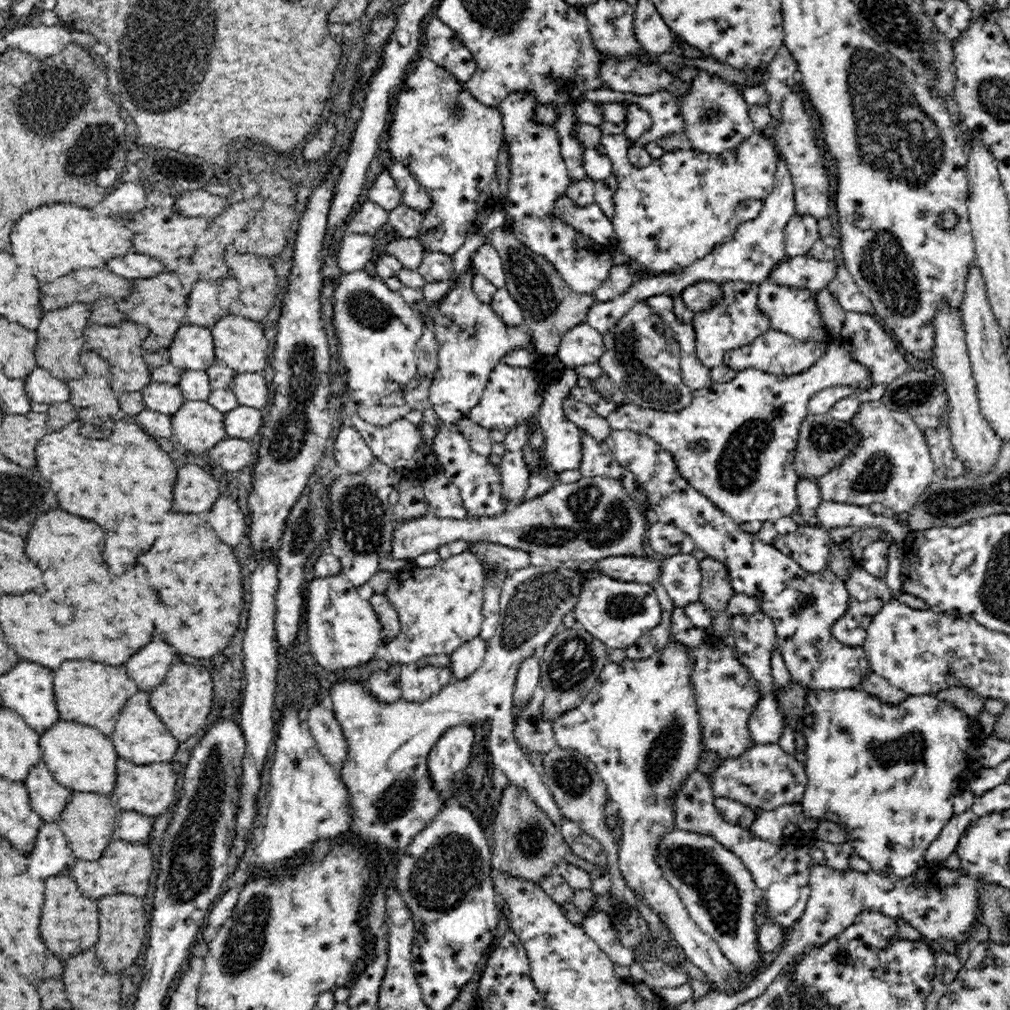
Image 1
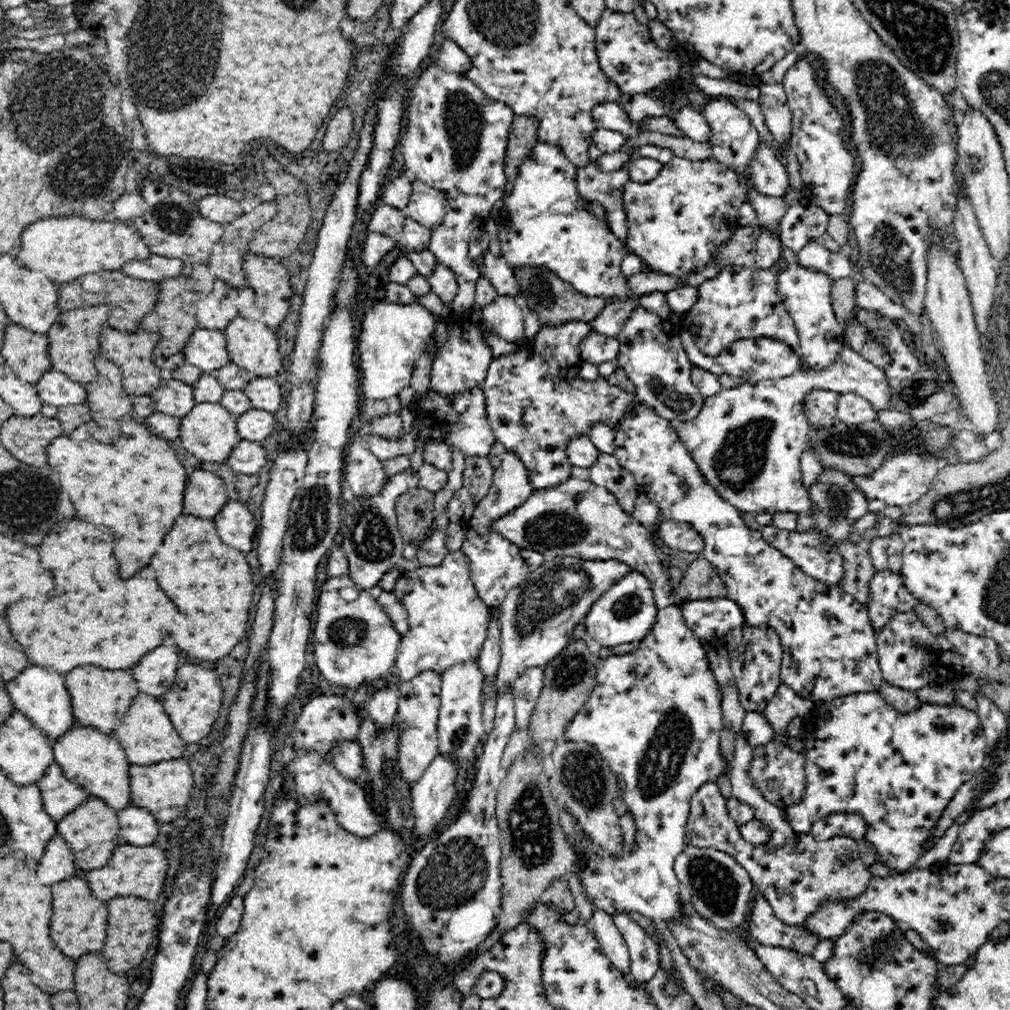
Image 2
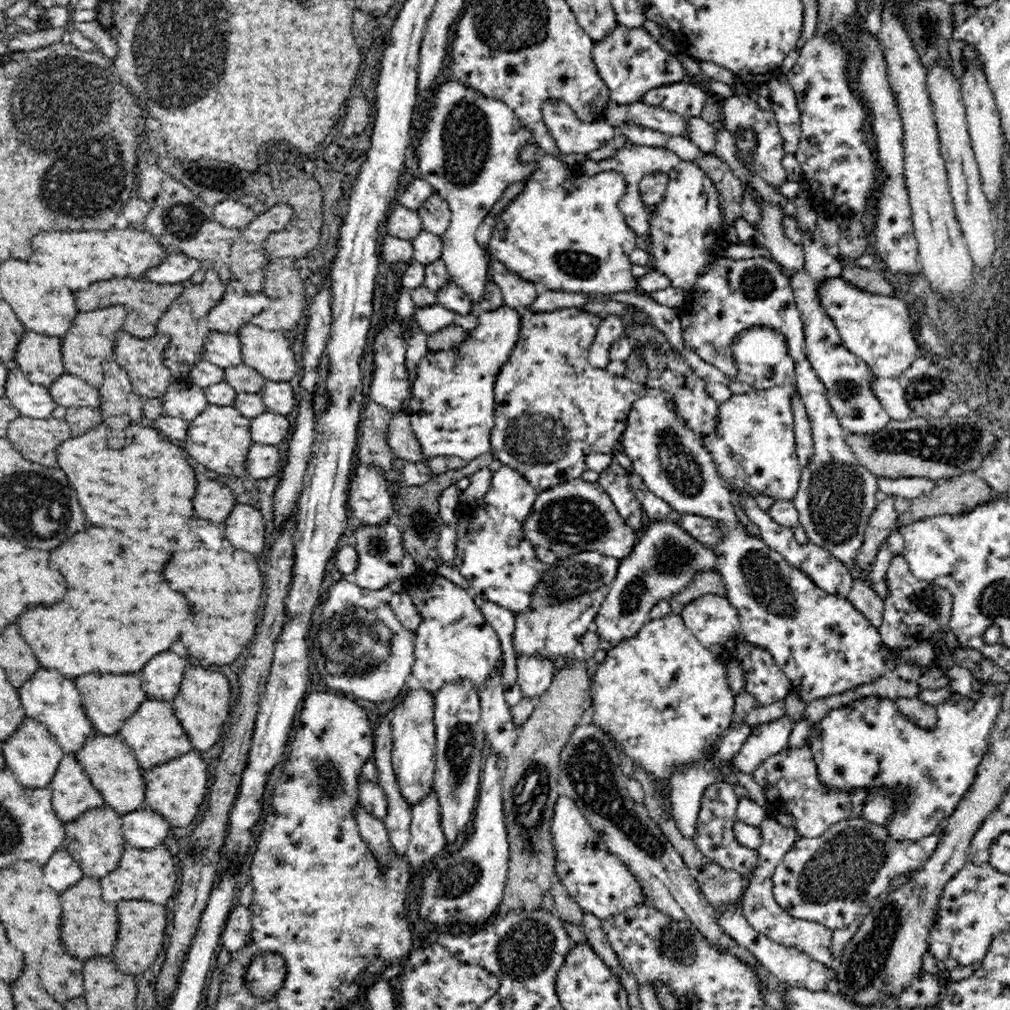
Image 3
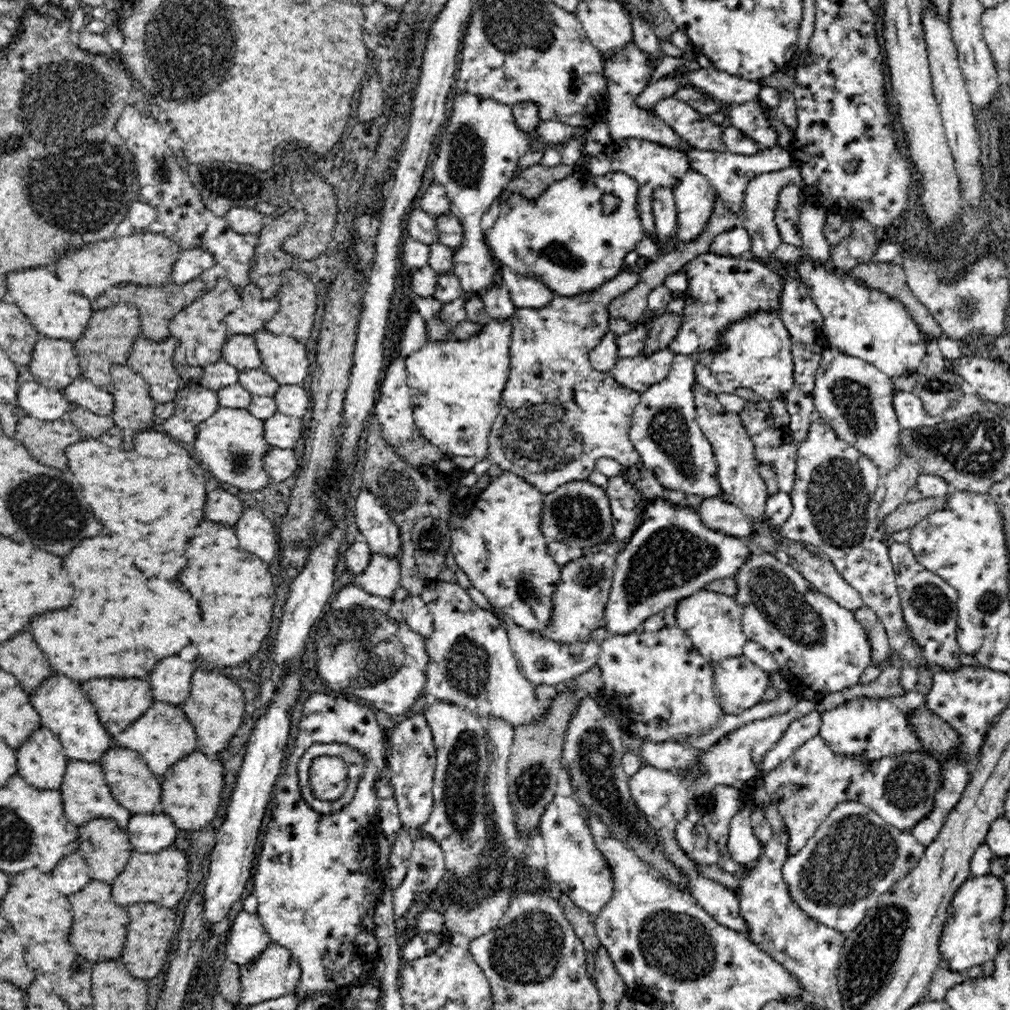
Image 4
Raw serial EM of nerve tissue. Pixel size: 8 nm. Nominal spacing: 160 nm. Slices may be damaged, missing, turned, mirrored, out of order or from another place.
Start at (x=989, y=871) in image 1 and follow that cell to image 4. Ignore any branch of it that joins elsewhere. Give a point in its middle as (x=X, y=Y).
(x=1006, y=841)

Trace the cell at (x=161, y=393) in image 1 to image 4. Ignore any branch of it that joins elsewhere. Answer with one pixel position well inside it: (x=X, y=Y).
(x=197, y=404)

